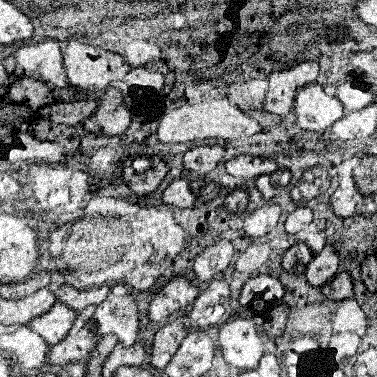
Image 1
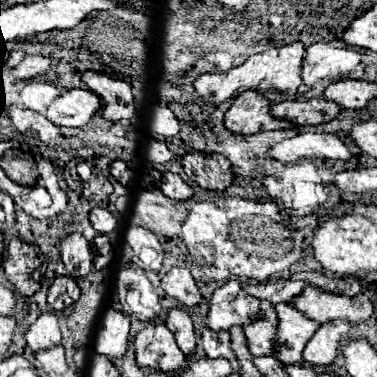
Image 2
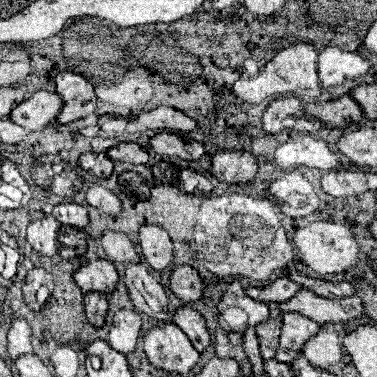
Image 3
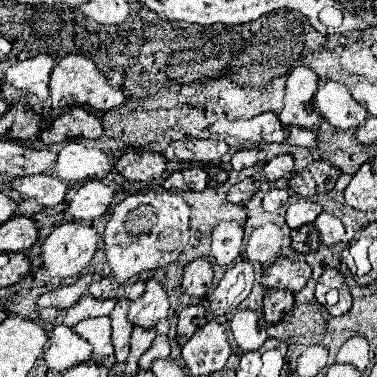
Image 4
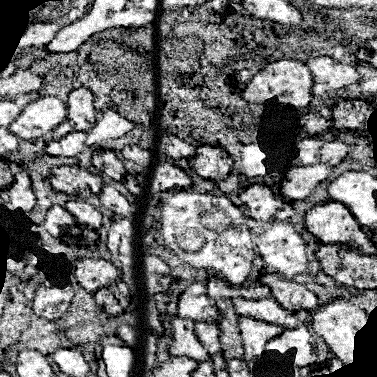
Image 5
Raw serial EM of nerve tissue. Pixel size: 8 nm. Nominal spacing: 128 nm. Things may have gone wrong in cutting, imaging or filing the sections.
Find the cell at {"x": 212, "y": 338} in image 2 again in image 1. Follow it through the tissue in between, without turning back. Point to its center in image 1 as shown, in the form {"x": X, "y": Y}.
{"x": 121, "y": 356}

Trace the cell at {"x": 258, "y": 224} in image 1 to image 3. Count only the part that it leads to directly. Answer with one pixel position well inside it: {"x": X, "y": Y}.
{"x": 105, "y": 200}

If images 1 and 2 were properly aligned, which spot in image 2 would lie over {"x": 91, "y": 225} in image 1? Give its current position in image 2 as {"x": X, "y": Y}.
{"x": 278, "y": 225}

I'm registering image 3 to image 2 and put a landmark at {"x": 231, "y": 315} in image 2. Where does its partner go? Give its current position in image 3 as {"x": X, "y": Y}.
{"x": 251, "y": 319}

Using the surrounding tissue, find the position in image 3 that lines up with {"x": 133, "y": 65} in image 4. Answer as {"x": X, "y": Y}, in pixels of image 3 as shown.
{"x": 241, "y": 60}

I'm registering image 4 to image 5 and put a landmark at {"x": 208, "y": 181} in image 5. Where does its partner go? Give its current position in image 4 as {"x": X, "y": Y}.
{"x": 150, "y": 179}

